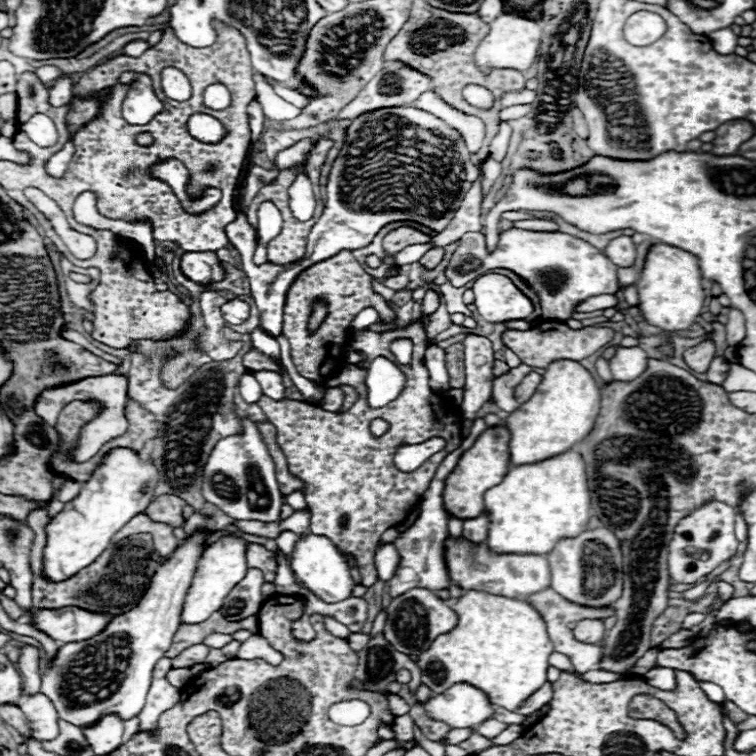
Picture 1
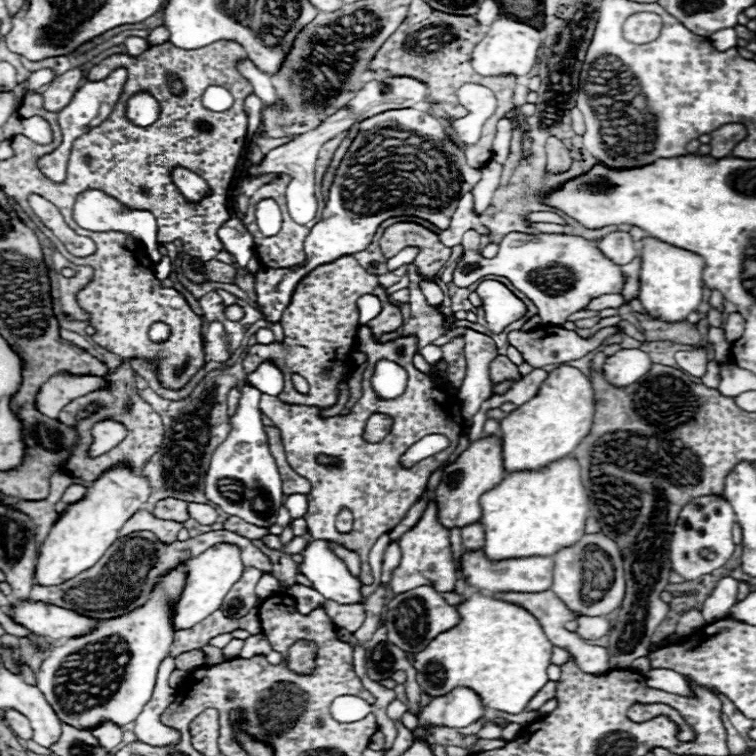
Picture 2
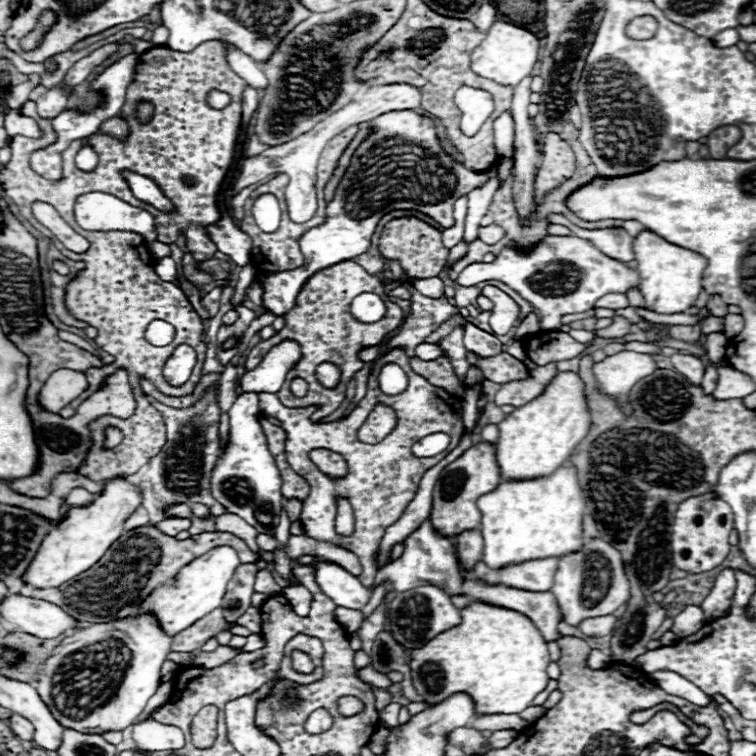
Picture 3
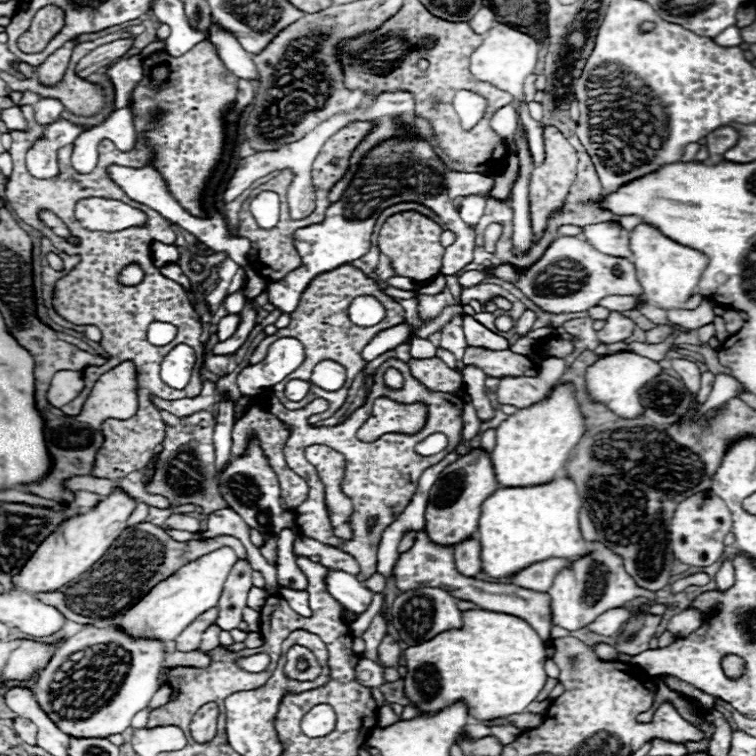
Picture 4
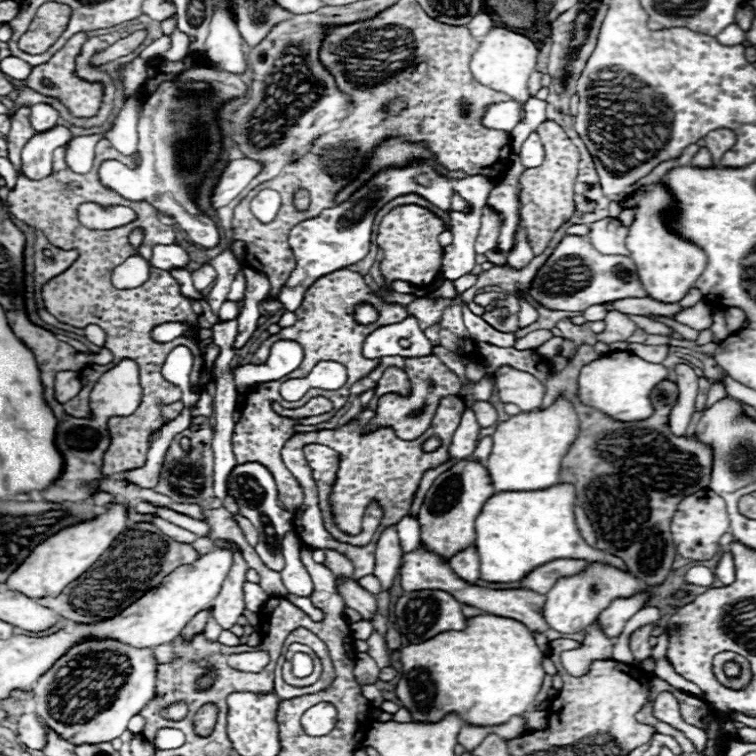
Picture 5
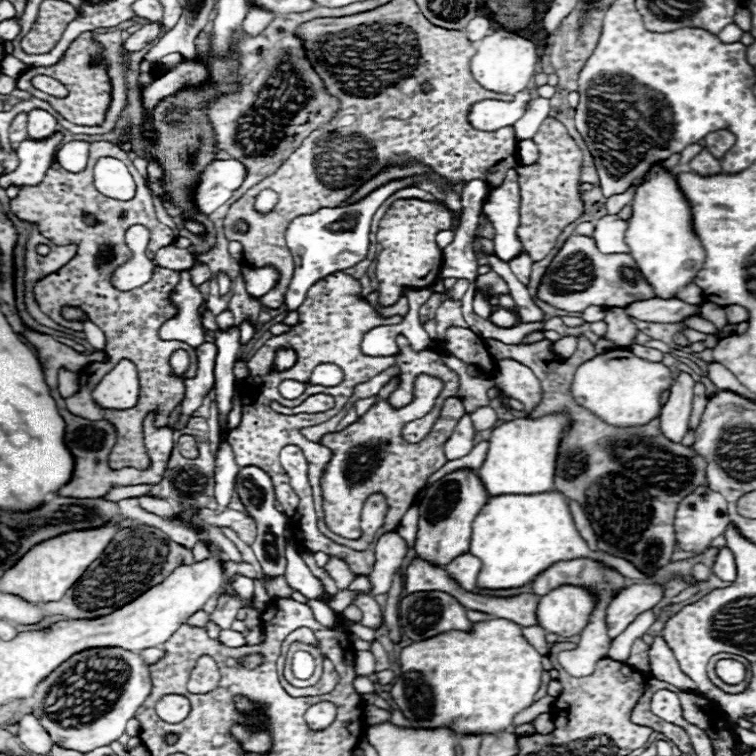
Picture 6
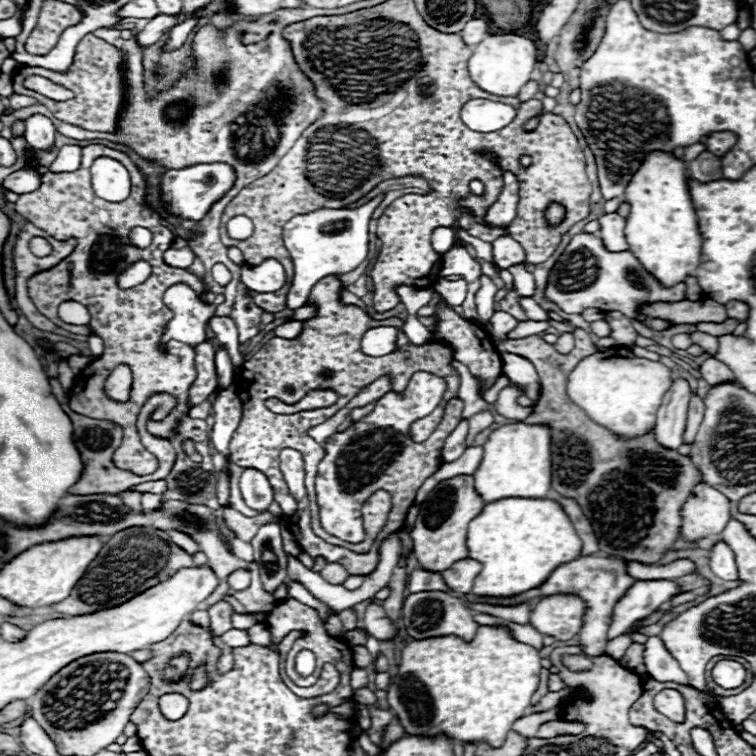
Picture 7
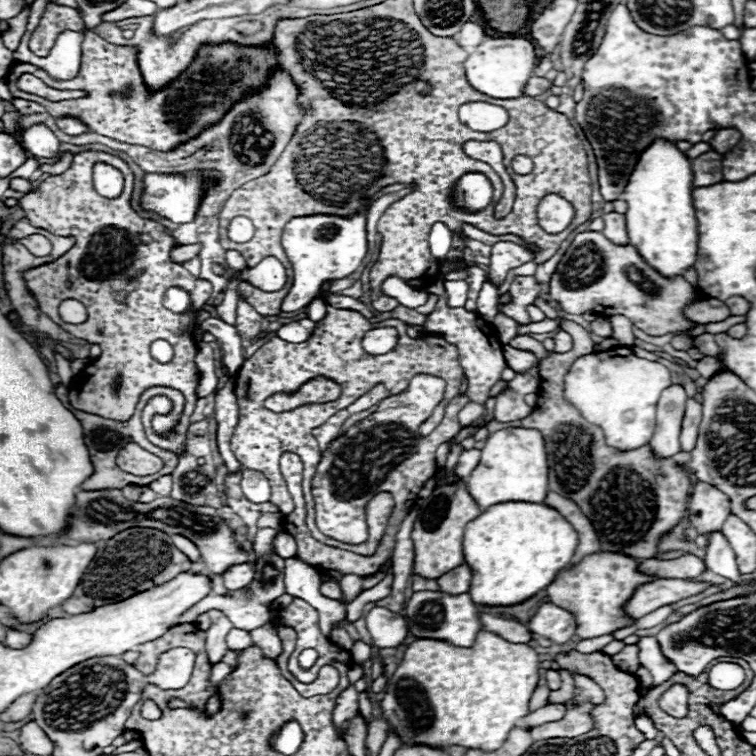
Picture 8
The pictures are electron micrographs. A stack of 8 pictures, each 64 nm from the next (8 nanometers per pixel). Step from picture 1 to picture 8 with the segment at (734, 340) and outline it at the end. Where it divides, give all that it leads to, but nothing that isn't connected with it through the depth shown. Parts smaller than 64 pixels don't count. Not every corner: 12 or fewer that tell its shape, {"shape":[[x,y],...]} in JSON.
{"shape":[[740,296],[724,302],[730,316],[746,316],[750,304]]}

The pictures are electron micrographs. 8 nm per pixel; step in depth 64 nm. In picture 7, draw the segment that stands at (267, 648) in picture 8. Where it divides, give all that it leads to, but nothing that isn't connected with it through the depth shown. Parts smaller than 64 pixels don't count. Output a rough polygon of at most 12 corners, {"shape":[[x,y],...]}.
{"shape":[[266,624],[248,628],[250,644],[272,644]]}

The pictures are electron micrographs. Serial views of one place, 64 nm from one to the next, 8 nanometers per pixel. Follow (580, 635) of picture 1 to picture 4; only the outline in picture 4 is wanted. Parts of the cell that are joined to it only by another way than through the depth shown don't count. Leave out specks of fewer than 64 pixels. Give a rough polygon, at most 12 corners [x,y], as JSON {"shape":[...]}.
{"shape":[[630,610],[604,612],[586,628],[600,636],[614,636],[628,620]]}

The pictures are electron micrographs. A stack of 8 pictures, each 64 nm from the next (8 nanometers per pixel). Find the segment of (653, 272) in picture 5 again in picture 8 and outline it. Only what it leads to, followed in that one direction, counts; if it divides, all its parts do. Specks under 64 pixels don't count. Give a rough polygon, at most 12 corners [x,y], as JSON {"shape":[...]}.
{"shape":[[658,140],[622,200],[630,244],[656,272],[698,258],[692,160]]}

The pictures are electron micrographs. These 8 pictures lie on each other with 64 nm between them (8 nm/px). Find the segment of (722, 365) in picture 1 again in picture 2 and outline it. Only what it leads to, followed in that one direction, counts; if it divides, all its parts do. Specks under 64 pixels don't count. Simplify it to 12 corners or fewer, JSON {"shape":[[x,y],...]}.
{"shape":[[708,362],[708,370],[702,376],[702,384],[718,388],[720,364]]}

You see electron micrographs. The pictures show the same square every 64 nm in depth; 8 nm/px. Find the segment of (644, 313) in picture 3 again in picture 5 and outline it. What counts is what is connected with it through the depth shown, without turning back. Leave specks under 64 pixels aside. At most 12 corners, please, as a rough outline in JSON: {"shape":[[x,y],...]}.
{"shape":[[706,300],[686,308],[674,320],[704,330],[712,326]]}

